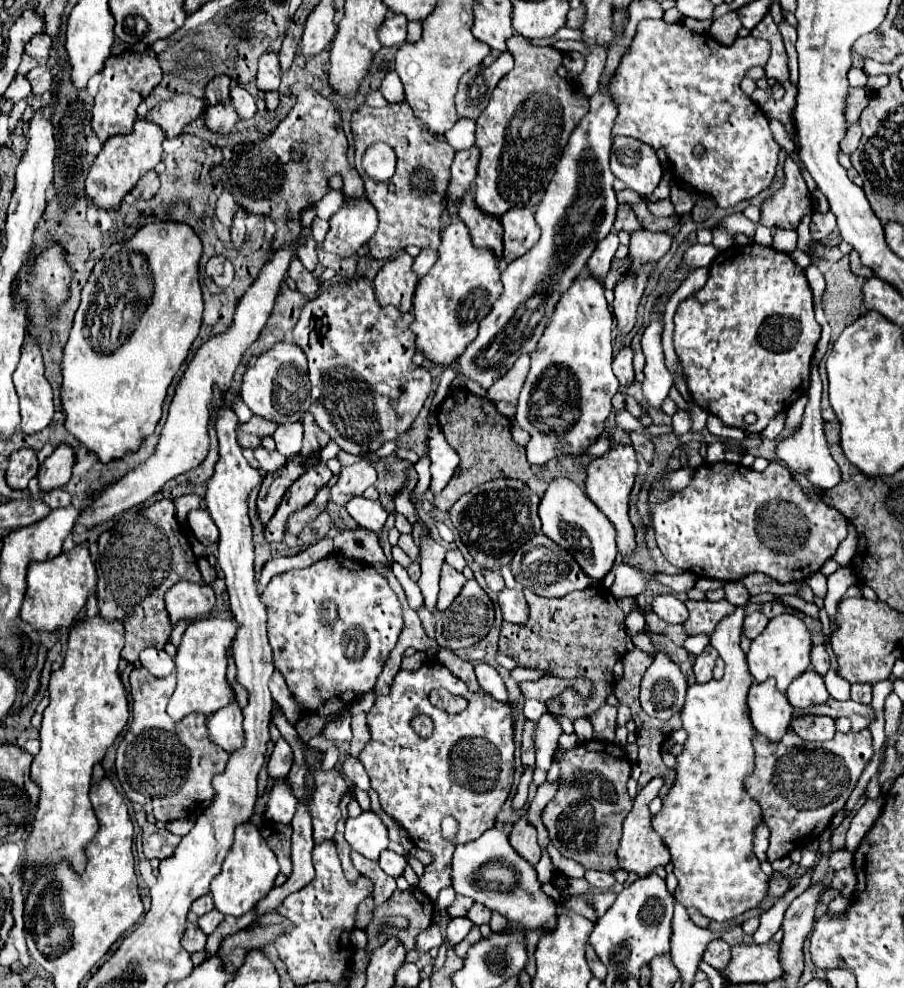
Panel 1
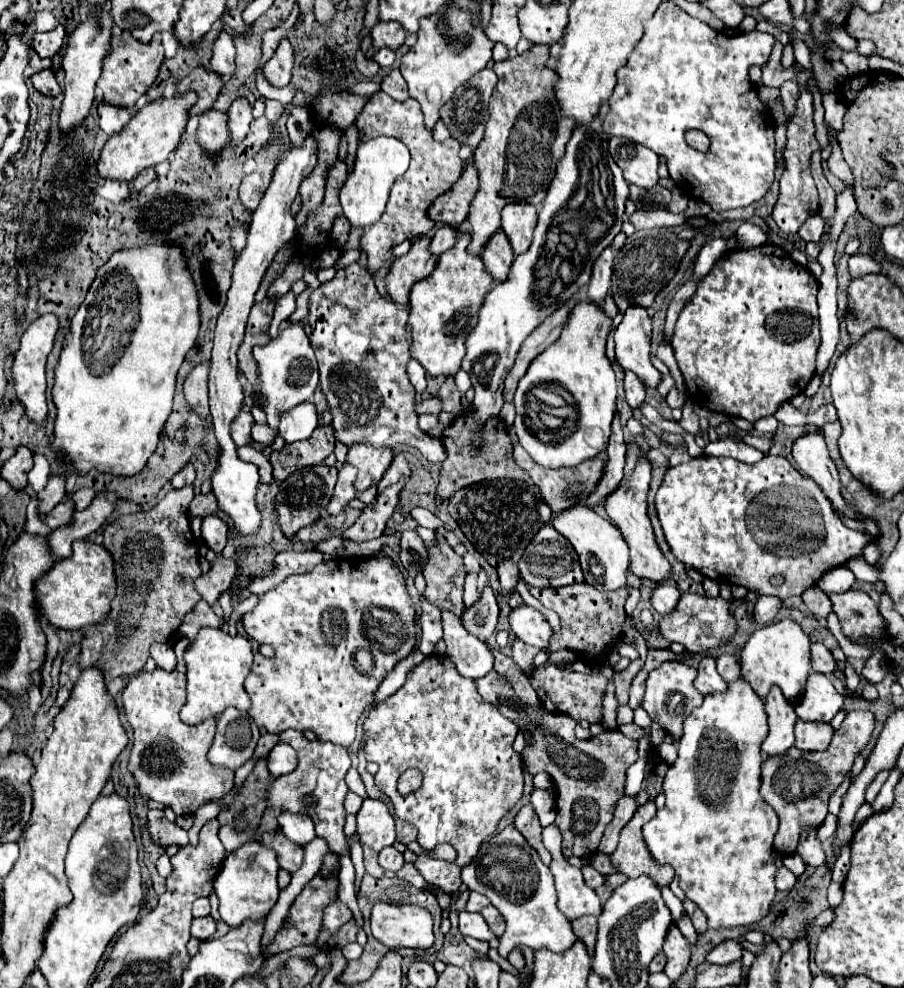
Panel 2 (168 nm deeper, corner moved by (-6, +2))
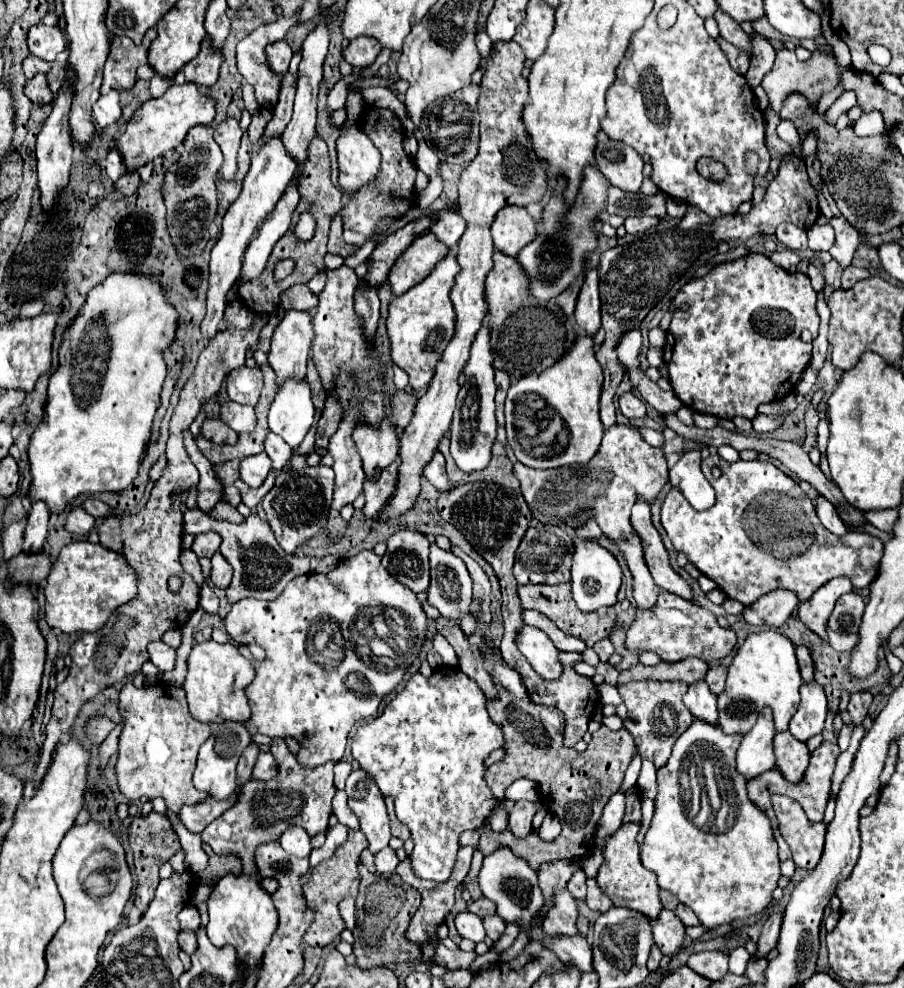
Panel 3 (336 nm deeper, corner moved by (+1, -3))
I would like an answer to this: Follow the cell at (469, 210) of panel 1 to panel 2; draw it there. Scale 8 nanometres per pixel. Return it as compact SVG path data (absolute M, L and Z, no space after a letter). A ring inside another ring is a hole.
M499 231L491 237L491 243L485 245L481 259L485 263L485 269L493 277L493 281L501 283L507 279L507 273L509 273L509 267L511 267L515 255L513 255L511 243L503 231Z

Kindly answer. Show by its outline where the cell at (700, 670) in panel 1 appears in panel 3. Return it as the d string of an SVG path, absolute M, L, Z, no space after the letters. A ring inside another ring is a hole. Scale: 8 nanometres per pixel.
M698 680L688 686L684 706L700 720L708 720L712 724L718 722L718 696L708 688L706 680Z

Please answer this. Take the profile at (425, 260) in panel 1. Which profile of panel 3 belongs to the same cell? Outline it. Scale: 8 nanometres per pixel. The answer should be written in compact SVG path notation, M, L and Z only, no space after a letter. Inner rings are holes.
M438 210L434 212L434 224L432 224L432 232L436 234L436 238L440 242L444 242L448 248L454 248L460 240L460 236L464 234L464 220L458 216L458 212L452 210Z

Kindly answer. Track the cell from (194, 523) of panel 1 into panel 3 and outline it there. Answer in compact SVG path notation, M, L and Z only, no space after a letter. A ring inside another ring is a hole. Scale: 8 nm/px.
M216 532L198 534L198 536L194 538L192 550L196 552L196 556L206 556L206 558L212 558L212 556L214 556L214 552L220 548L220 542L222 542L222 538L220 538Z

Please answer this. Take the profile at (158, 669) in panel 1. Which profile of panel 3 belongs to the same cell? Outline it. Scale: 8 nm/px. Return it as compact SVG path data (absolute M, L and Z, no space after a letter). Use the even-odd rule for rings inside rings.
M152 642L152 644L148 644L148 654L150 654L150 662L160 672L170 672L174 668L176 650L170 648L170 646L166 646L164 642Z

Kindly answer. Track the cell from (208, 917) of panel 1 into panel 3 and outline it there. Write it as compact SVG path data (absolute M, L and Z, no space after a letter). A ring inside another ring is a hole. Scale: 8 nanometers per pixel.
M182 930L180 936L178 936L178 944L180 948L186 952L186 954L192 954L198 946L198 938L196 938L196 932L194 930Z

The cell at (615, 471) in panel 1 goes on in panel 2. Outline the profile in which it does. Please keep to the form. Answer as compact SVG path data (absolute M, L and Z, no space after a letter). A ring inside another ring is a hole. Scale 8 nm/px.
M639 459L639 465L635 467L635 473L629 479L623 479L619 489L613 491L607 501L605 501L605 511L609 515L609 519L619 527L621 535L625 537L629 549L631 549L631 565L629 565L629 573L635 573L637 577L647 577L655 583L669 579L671 575L671 563L665 559L665 555L661 553L657 541L655 541L655 533L653 533L653 525L649 521L647 515L647 495L649 495L649 481L651 481L651 465L645 463L643 459Z

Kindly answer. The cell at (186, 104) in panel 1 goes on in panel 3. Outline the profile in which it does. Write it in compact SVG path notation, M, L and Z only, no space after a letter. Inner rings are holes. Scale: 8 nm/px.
M206 38L200 54L182 68L186 82L198 84L198 86L214 86L214 82L218 80L220 62L222 62L222 54L214 52L210 46L210 40Z

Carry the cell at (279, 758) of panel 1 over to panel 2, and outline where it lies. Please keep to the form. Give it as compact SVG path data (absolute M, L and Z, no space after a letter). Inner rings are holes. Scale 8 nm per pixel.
M277 743L269 755L267 755L267 769L271 777L281 777L291 773L297 767L297 755L295 749L287 743Z

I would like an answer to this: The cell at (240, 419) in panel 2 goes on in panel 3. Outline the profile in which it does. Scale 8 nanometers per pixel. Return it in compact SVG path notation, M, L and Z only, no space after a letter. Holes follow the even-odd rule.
M204 420L202 436L212 440L214 444L236 444L238 434L232 432L222 420Z

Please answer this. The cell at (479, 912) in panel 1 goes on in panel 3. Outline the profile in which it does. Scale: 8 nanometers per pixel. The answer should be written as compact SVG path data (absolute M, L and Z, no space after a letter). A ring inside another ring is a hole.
M484 916L482 922L484 922L484 928L486 928L486 936L488 936L492 942L496 942L496 940L502 936L504 928L506 928L504 920L500 920L498 916Z

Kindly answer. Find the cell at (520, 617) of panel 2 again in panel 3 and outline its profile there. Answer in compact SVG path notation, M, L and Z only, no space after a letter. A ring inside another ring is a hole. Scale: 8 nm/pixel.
M524 624L516 632L516 646L544 680L554 680L562 674L562 664L558 660L558 648L540 628Z

